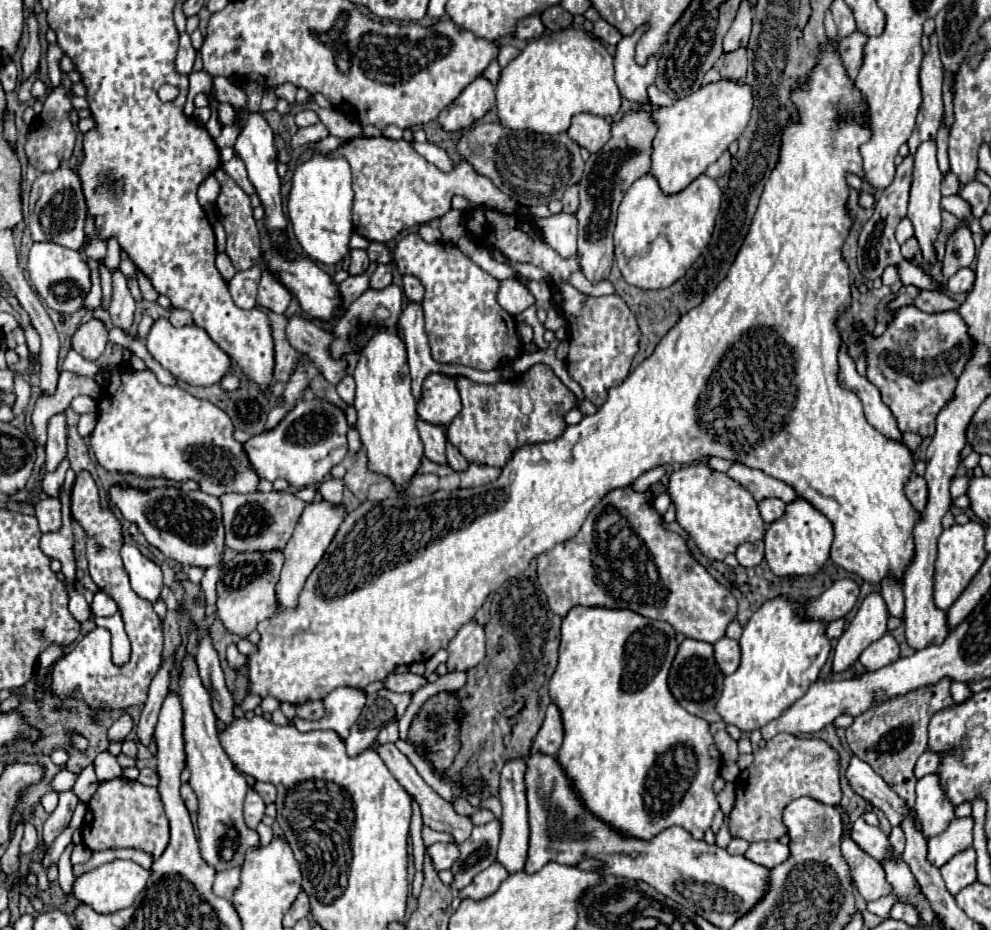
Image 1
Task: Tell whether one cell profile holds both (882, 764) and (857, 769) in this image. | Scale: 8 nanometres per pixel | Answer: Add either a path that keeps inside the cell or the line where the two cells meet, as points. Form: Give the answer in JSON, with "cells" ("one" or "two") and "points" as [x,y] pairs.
{"cells":"two","points":[[852,754],[857,755],[862,761],[868,763],[886,781],[888,787],[904,800],[906,807],[910,811],[914,810]]}

